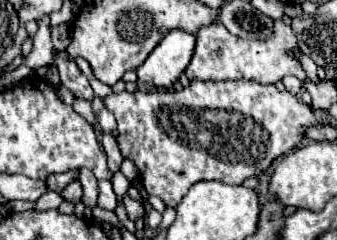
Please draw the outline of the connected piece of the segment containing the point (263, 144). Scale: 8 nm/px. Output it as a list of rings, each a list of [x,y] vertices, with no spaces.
[[[254,80],[224,82],[192,82],[196,84],[196,110],[182,106],[174,92],[120,92],[104,98],[106,108],[118,122],[118,148],[122,156],[136,164],[142,188],[150,196],[158,196],[166,206],[176,208],[192,184],[200,180],[218,180],[224,184],[242,184],[246,178],[260,176],[274,158],[296,148],[304,138],[304,128],[316,126],[316,118],[308,104],[302,104],[288,90],[280,92],[274,84]]]

